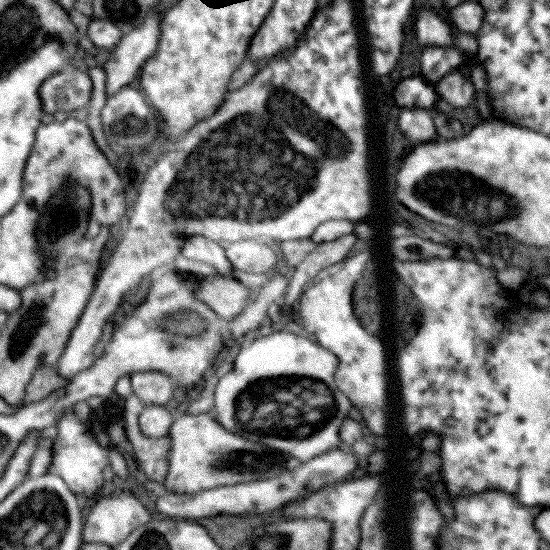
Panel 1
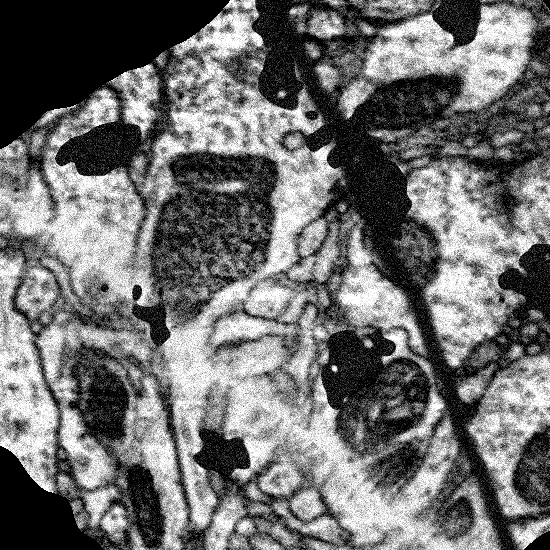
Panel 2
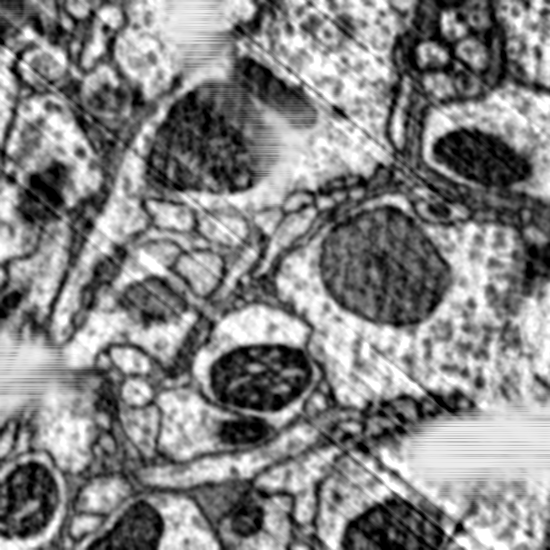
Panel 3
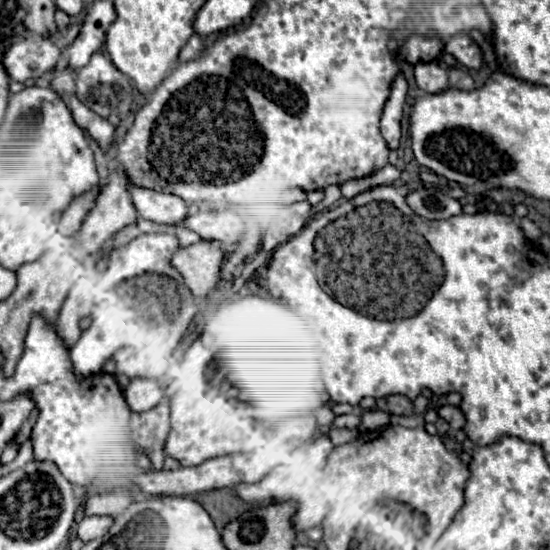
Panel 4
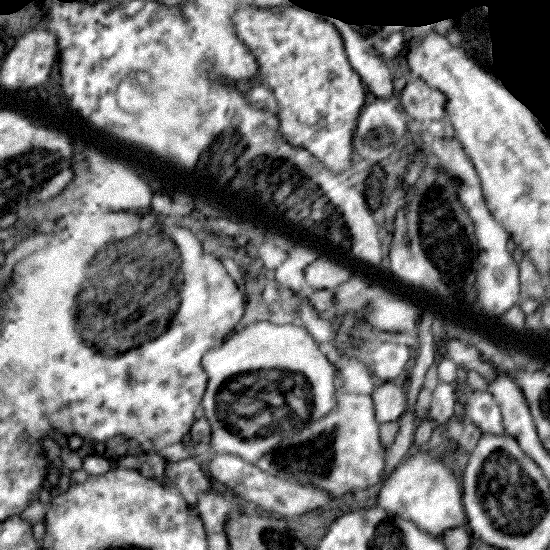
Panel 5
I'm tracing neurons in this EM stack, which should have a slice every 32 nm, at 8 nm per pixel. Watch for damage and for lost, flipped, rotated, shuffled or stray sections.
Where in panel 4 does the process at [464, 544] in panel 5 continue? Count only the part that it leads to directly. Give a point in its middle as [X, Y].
[93, 528]

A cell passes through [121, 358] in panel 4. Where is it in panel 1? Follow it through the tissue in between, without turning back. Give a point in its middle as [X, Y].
[155, 389]

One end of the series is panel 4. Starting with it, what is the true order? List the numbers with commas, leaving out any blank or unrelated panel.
4, 3, 1, 2, 5

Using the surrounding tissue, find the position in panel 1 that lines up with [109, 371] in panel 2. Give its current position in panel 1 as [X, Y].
[81, 197]

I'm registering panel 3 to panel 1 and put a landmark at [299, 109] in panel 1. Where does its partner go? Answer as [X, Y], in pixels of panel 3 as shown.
[264, 80]

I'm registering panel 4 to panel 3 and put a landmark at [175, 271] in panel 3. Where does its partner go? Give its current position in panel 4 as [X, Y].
[168, 266]

